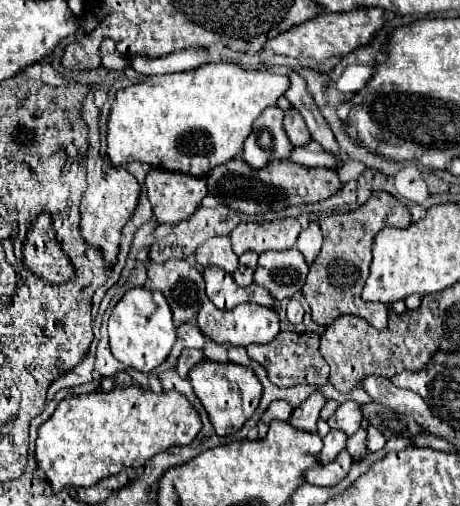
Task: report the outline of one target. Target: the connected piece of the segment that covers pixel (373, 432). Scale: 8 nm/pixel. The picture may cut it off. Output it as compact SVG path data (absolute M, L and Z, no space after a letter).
M374 425L368 427L368 443L370 443L370 451L378 451L378 449L382 449L384 443L386 443L382 431L380 431L378 427L374 427Z

